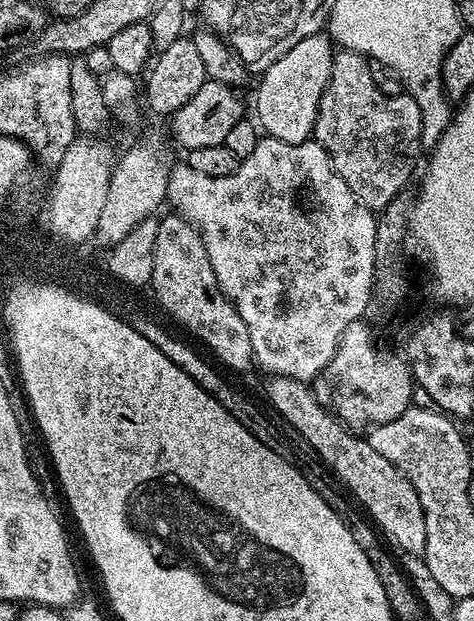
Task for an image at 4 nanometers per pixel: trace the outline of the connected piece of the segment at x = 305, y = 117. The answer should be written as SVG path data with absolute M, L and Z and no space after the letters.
M317 32L306 36L306 40L298 40L286 56L274 60L268 70L259 75L260 87L256 90L256 114L255 121L259 129L267 137L274 140L286 140L286 144L298 144L307 142L313 137L316 128L316 117L318 116L318 104L322 100L322 92L330 80L330 68L332 67L332 56L334 43L327 33Z

